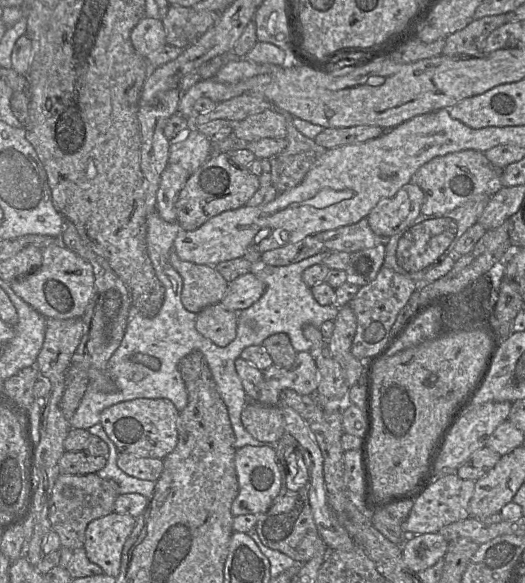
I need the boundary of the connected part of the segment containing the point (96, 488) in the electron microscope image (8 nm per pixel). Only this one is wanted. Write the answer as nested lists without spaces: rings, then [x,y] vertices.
[[[97,473],[86,475],[60,474],[53,488],[49,519],[52,530],[60,537],[61,546],[73,550],[84,548],[88,524],[114,512],[115,500],[119,494],[118,484],[114,480],[103,479]]]

